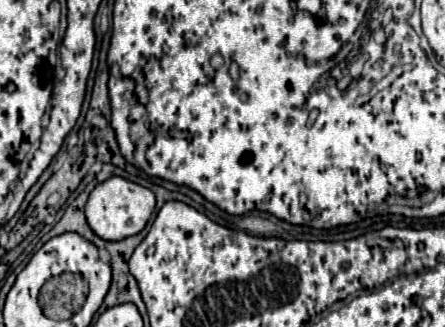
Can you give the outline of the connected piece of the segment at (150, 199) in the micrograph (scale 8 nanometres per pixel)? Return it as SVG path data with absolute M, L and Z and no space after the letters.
M110 177L104 183L96 185L86 203L86 219L92 231L106 241L120 241L130 235L140 233L156 205L156 197L150 189L136 185L124 177Z

